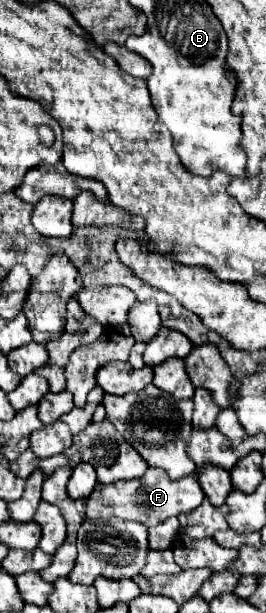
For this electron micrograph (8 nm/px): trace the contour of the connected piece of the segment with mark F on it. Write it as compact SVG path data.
M149 468L145 476L137 480L119 480L113 484L97 486L87 498L87 518L89 520L109 520L113 516L123 520L133 520L143 526L155 526L171 516L179 516L181 512L189 512L203 502L205 494L197 484L195 476L185 476L179 480L171 480L159 468Z

